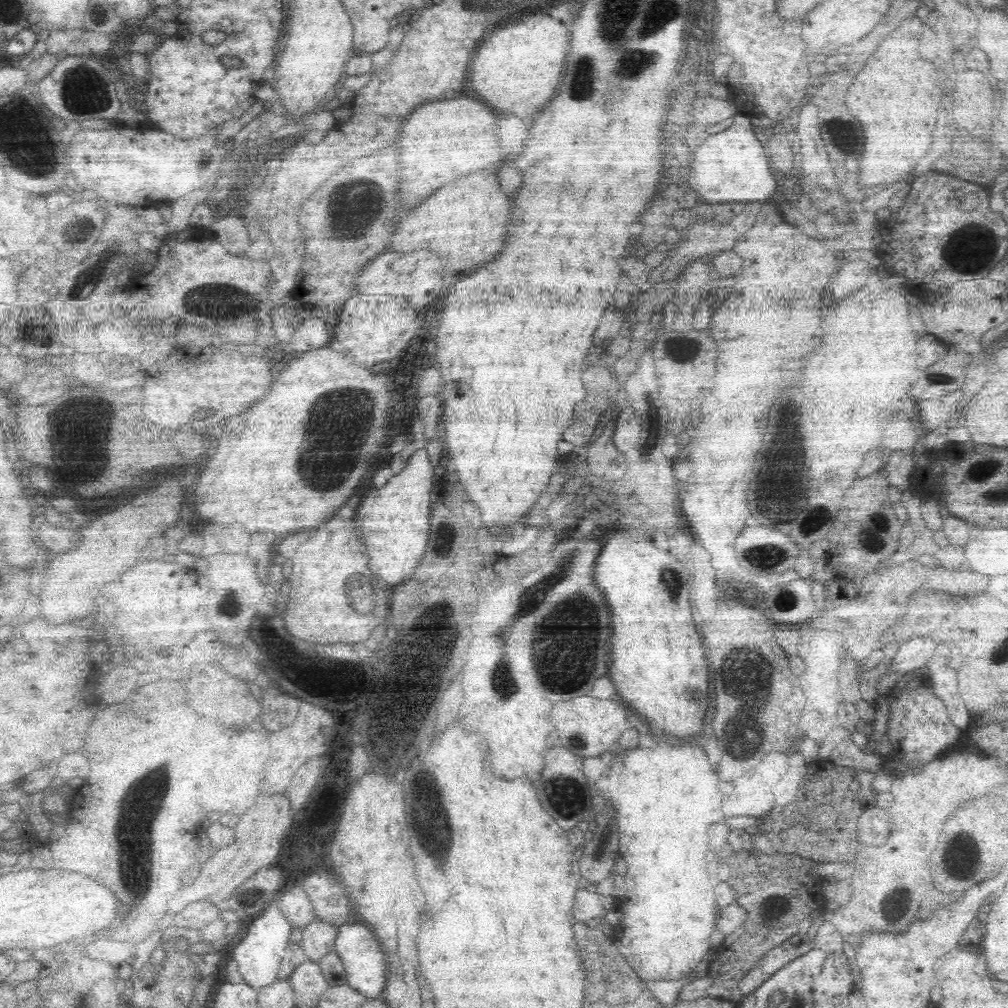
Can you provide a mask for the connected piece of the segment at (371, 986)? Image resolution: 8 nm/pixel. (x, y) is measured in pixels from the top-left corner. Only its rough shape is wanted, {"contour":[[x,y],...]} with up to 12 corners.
{"contour":[[353,917],[335,951],[347,984],[382,995],[388,965],[377,936]]}

